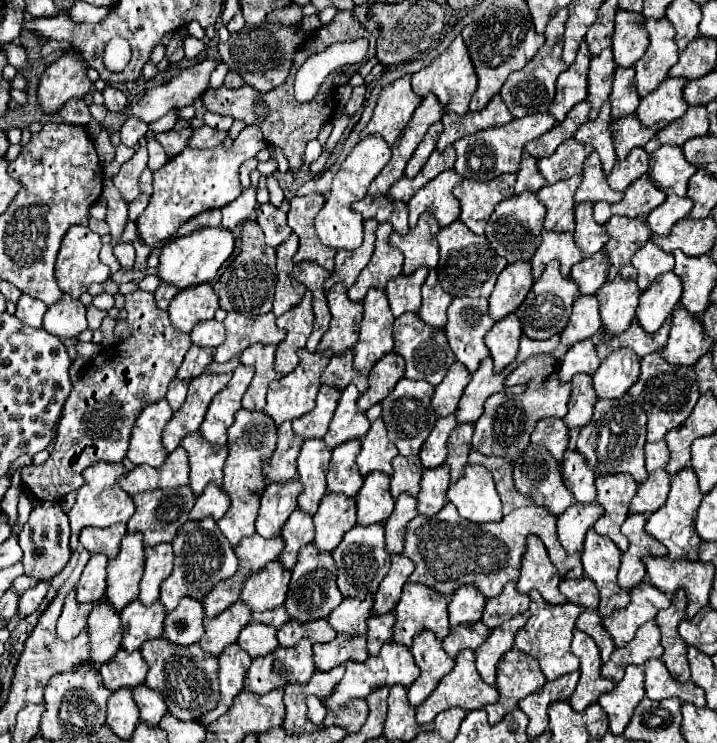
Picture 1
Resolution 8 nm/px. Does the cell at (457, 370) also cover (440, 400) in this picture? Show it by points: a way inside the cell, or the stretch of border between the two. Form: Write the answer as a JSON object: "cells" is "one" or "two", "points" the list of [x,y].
{"cells":"one","points":[[447,385]]}

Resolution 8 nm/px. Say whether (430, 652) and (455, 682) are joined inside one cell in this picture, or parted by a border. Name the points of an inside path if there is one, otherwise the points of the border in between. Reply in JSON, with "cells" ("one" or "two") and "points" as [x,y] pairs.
{"cells":"two","points":[[416,709],[435,691],[435,688],[437,688],[439,682],[447,674],[450,674],[453,671],[453,668],[455,667],[455,659]]}

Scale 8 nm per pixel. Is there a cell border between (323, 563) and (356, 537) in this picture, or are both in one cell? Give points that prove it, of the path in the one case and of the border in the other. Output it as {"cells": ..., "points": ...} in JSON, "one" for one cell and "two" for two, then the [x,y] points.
{"cells":"two","points":[[331,553],[331,556],[333,557],[333,560],[336,564],[337,588],[344,597]]}

